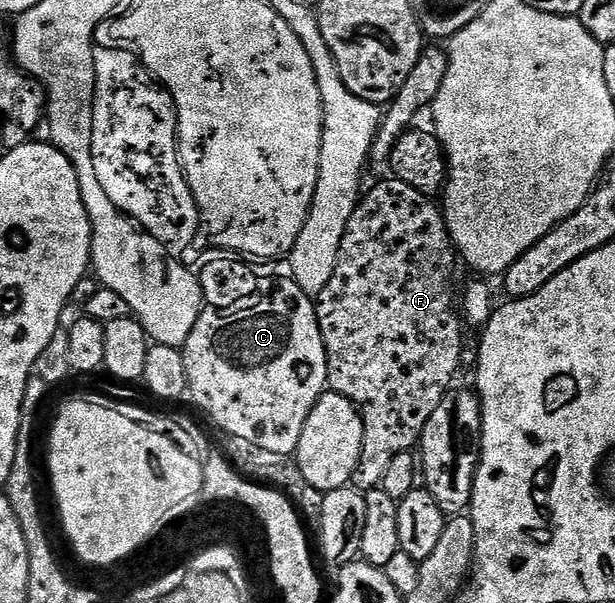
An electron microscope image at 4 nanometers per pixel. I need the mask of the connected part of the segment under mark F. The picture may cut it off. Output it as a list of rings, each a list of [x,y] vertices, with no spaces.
[[[394,178],[386,179],[376,188],[368,187],[360,199],[349,226],[345,226],[333,278],[315,300],[327,351],[330,391],[353,401],[363,416],[361,458],[350,483],[362,494],[378,489],[389,462],[397,454],[412,451],[423,439],[425,426],[452,387],[451,379],[463,356],[465,324],[457,311],[457,296],[455,300],[451,293],[457,249],[451,242],[442,207],[421,190],[413,190],[413,186]]]

